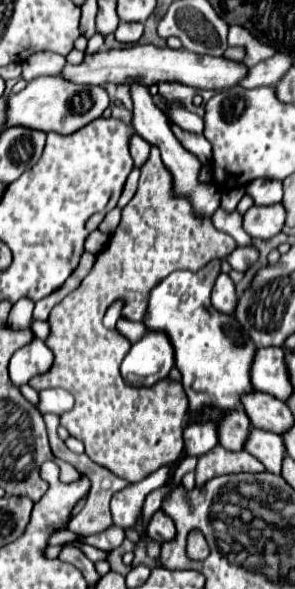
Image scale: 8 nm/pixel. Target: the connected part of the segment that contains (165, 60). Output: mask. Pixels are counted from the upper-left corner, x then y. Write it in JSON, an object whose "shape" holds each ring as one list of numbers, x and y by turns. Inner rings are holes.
{"shape":[[136,45,126,49,98,51,94,55,86,55,80,65,66,65,62,77,74,83,88,85,106,85,106,83,160,83,160,81,180,81,196,89,214,89,222,91,226,87,238,85,246,71,250,71,242,61,232,61,226,57,210,57,210,55,194,55,186,49,170,49,170,47,154,47,154,45]]}

